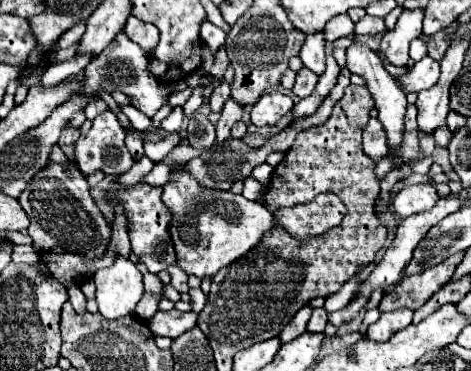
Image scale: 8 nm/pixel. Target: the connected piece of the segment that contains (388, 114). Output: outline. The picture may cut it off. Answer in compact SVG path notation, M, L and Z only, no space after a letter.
M353 42L349 48L347 48L347 68L353 72L353 74L359 74L367 80L367 88L371 90L373 98L375 98L375 106L379 110L379 122L385 126L387 130L387 138L389 138L389 148L395 148L399 142L401 142L401 132L404 130L404 117L405 106L407 103L407 94L403 94L403 88L397 86L395 78L385 70L381 58L377 56L375 50L371 50L369 46L361 44L361 42Z

